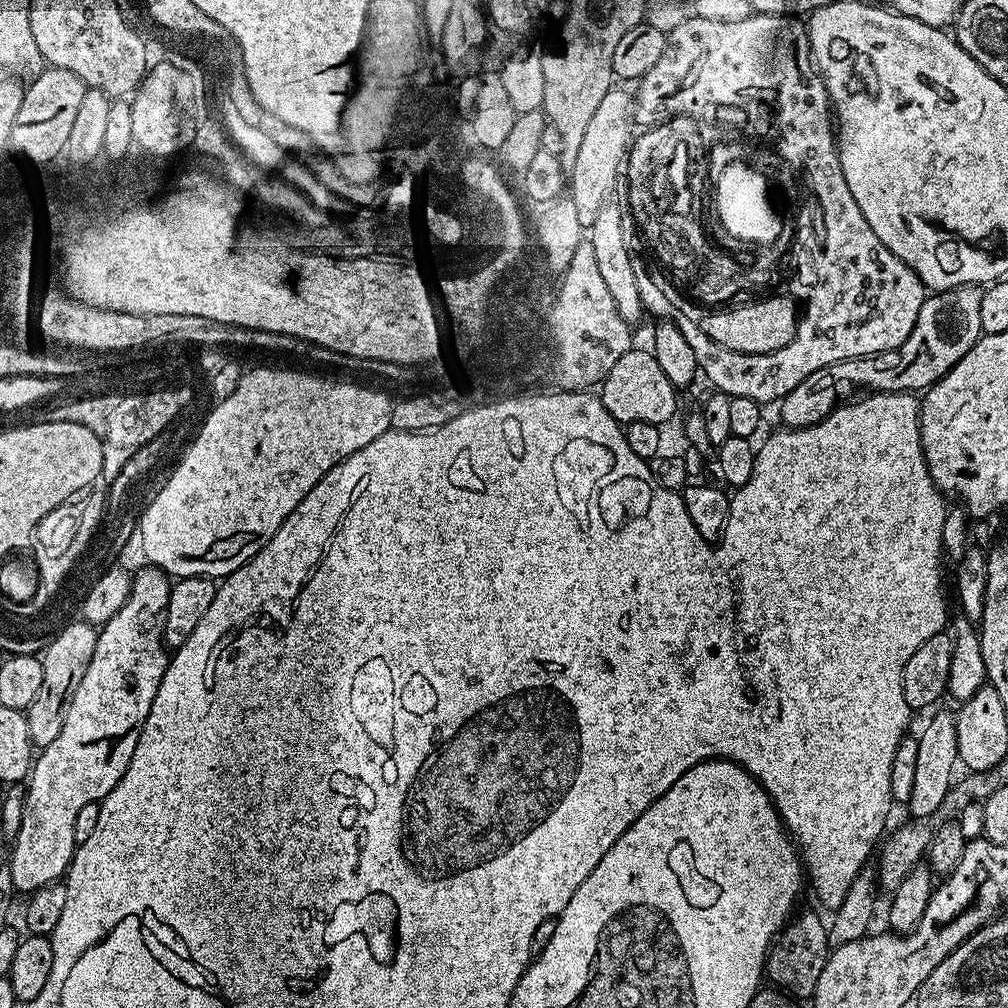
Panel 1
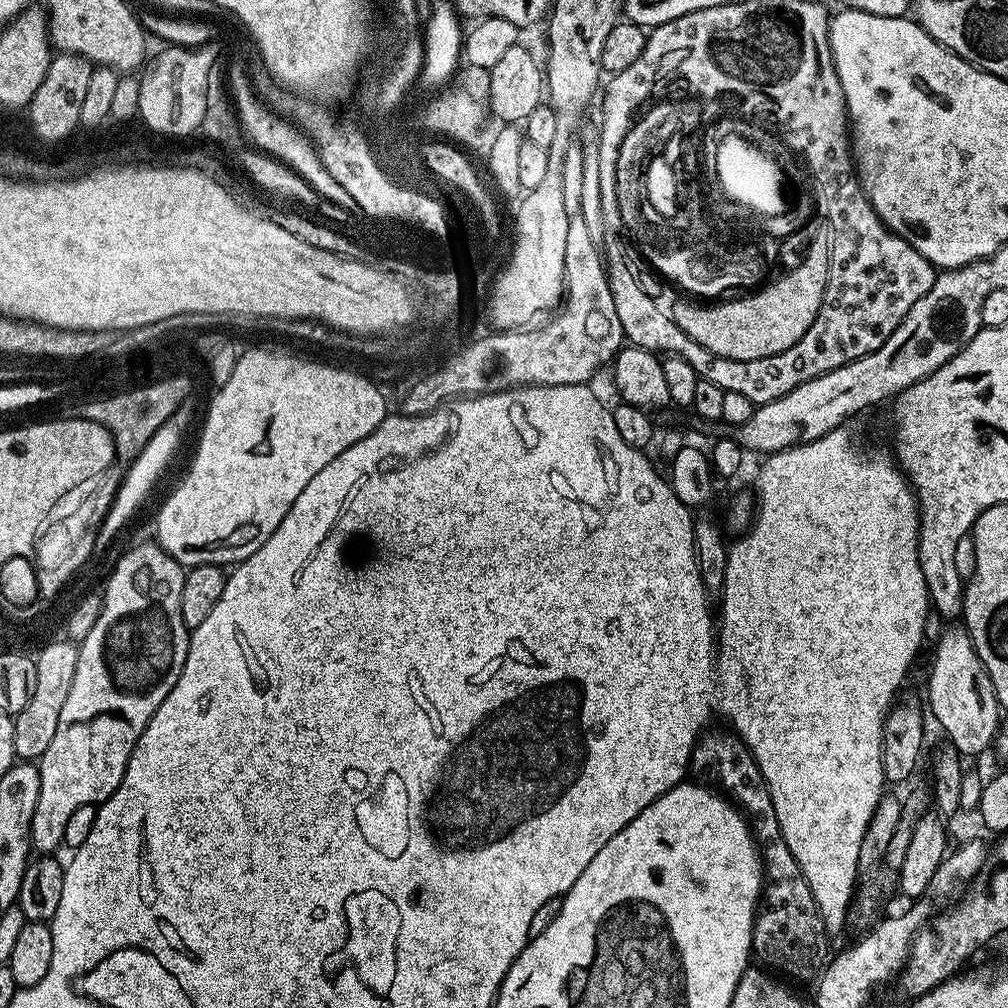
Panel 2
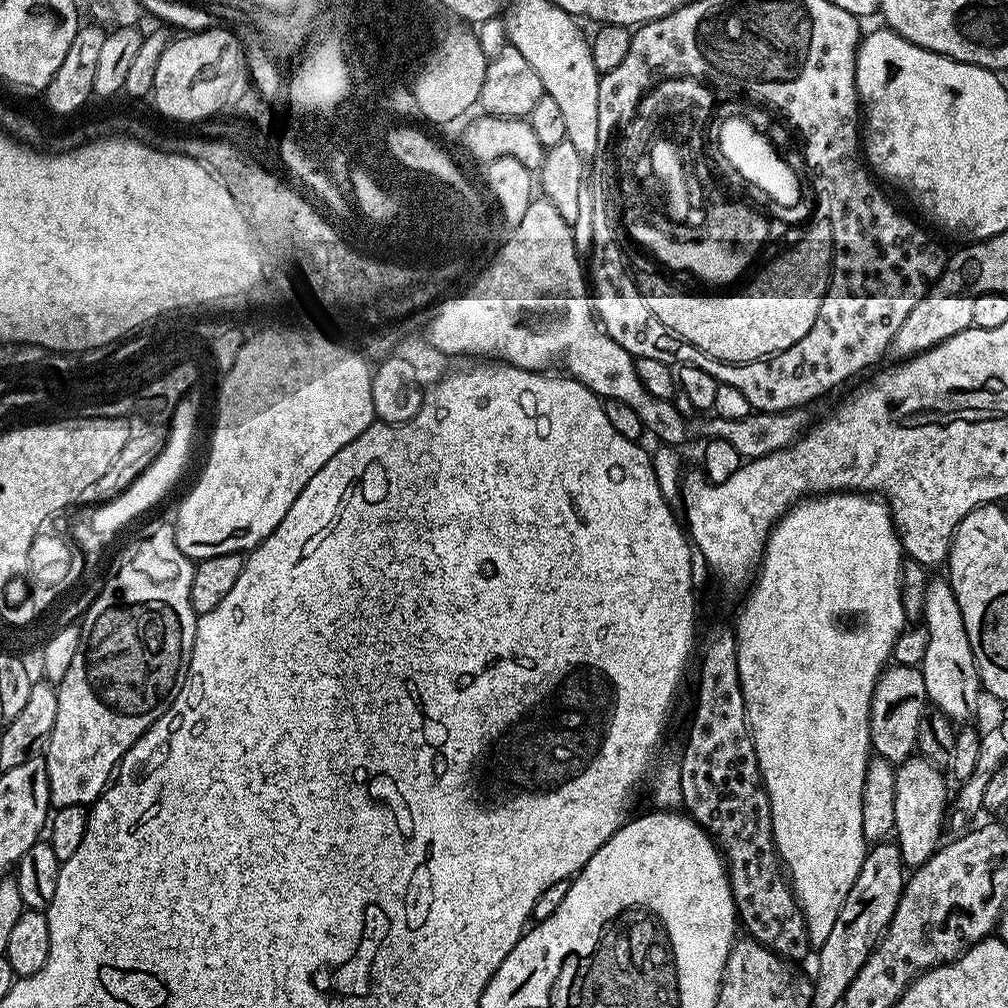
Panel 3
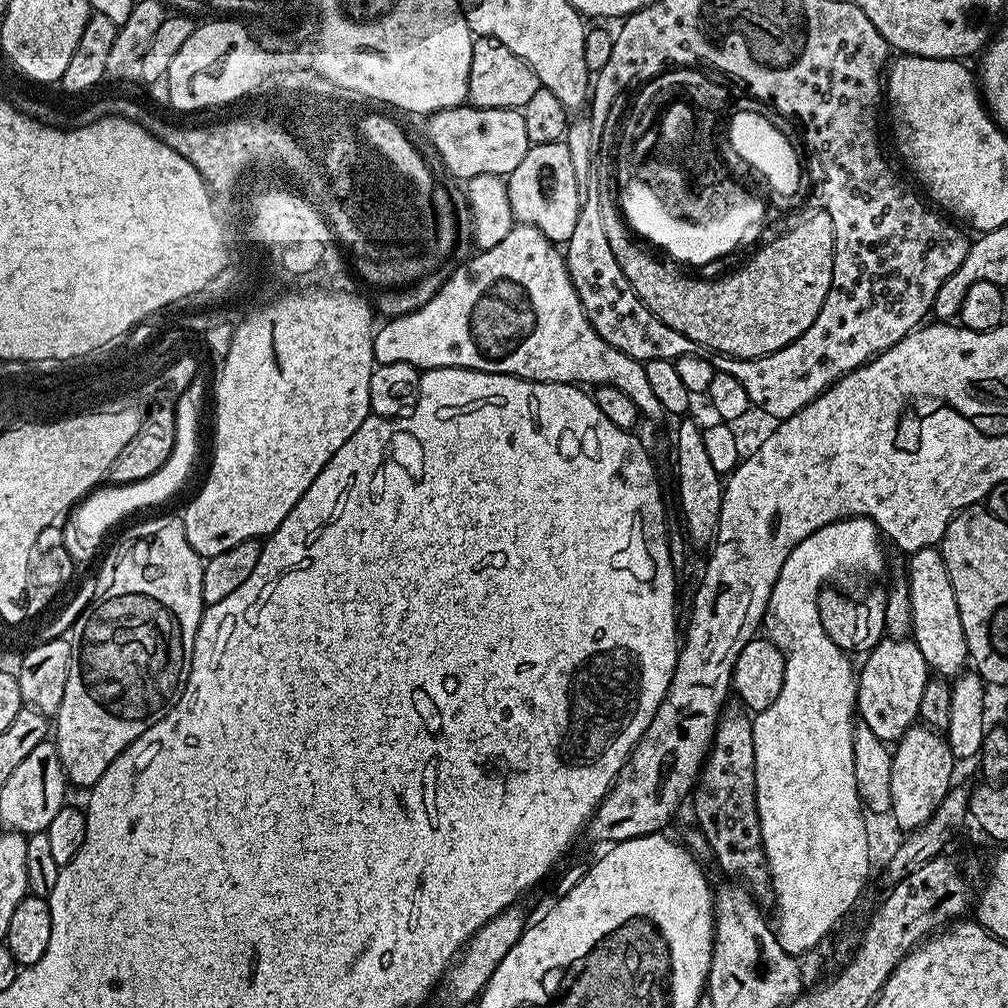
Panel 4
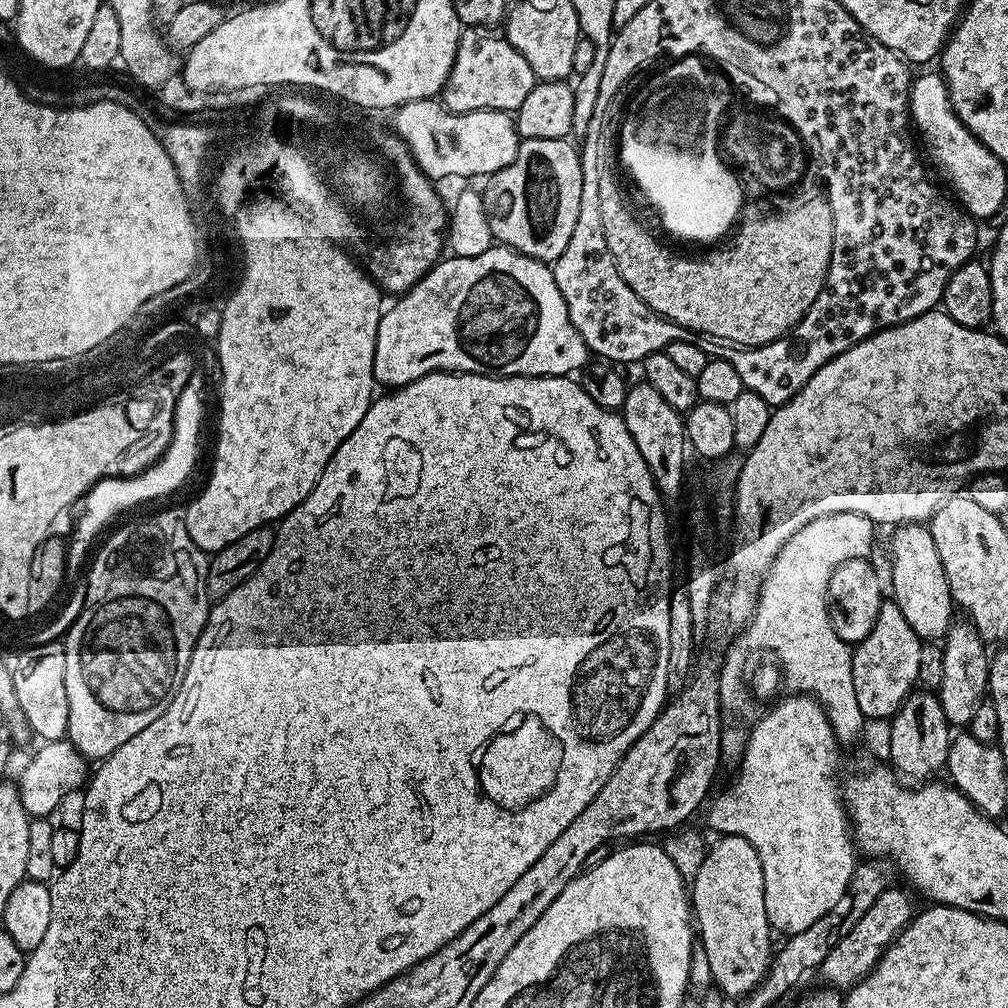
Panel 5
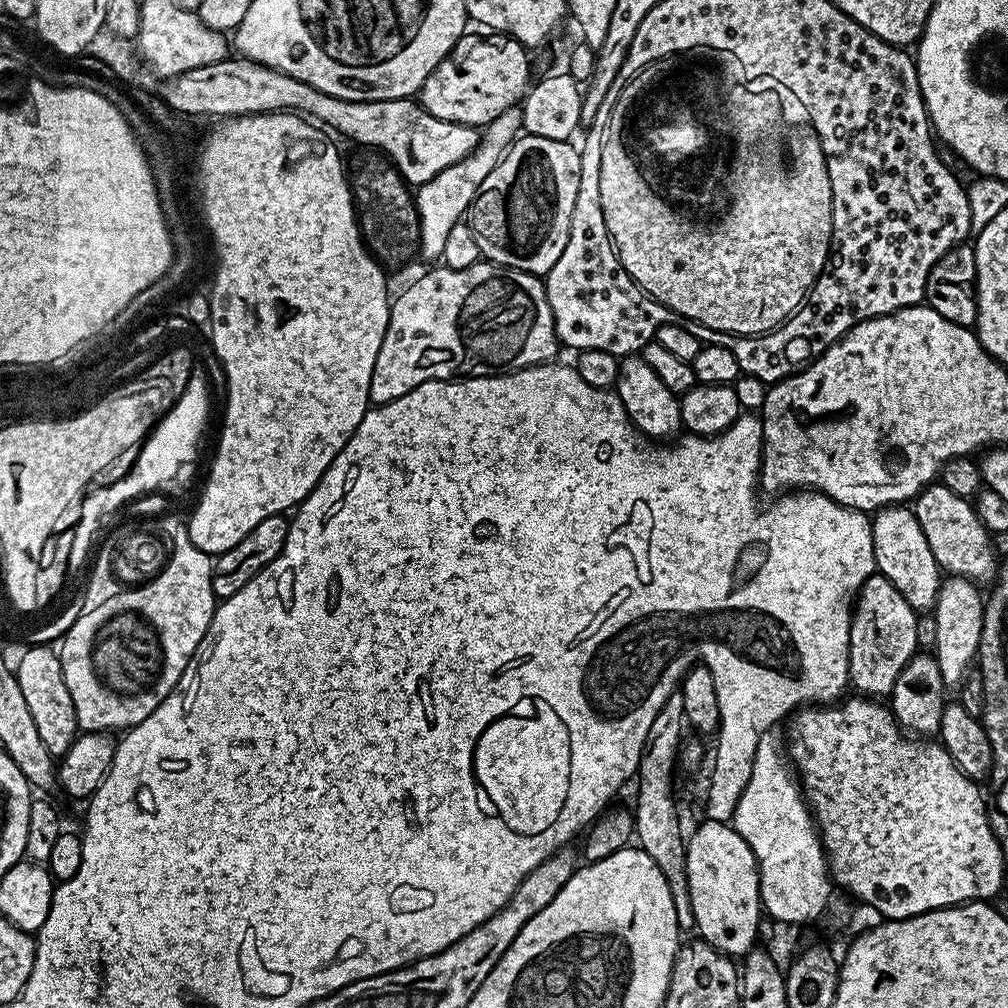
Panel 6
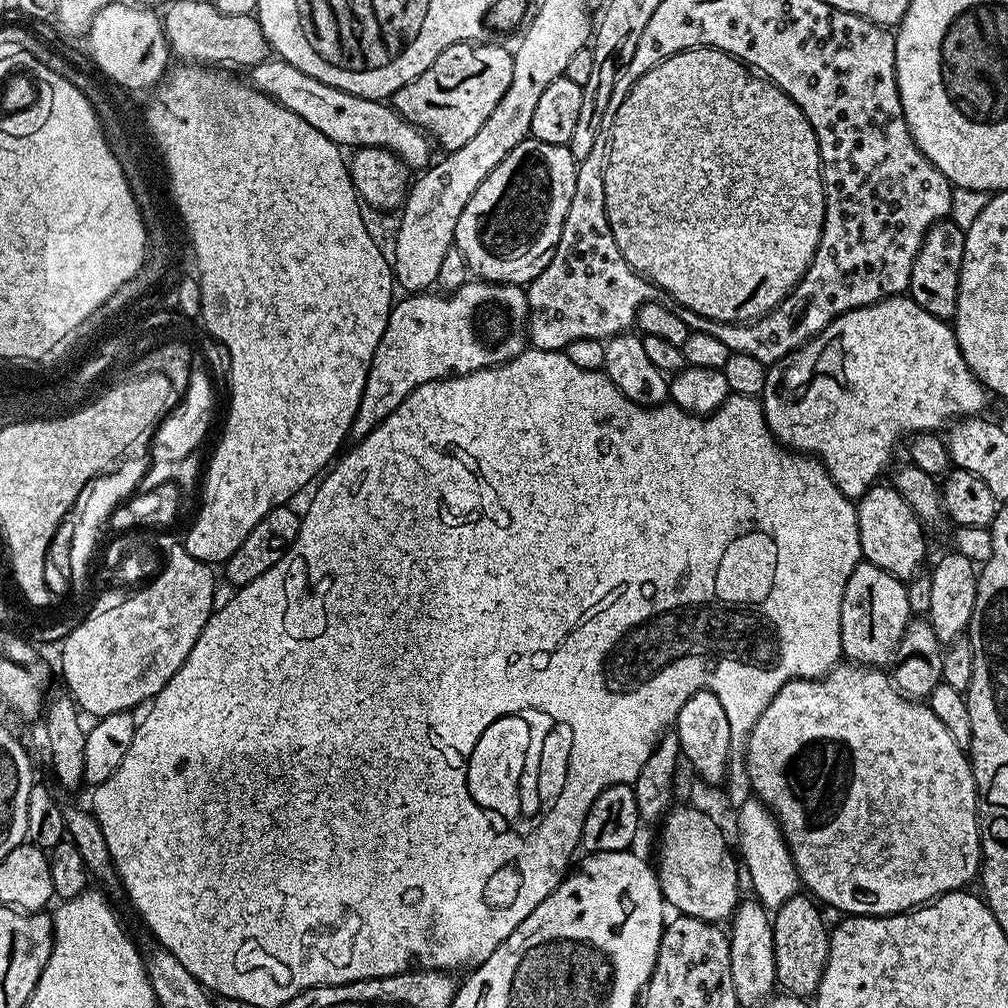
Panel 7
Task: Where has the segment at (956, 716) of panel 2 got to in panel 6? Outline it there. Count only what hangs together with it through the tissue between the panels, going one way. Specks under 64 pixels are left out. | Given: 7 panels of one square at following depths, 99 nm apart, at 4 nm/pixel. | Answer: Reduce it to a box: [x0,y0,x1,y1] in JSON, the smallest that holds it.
[871,504,942,610]

